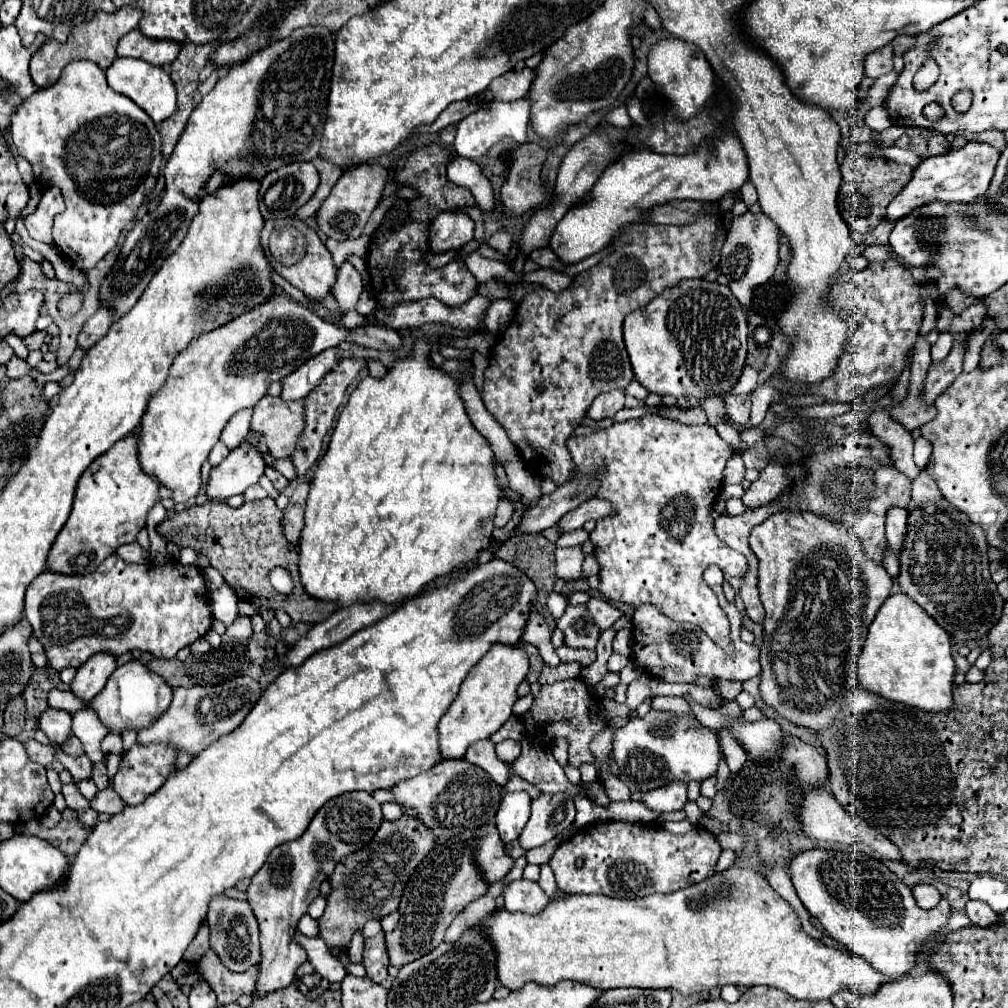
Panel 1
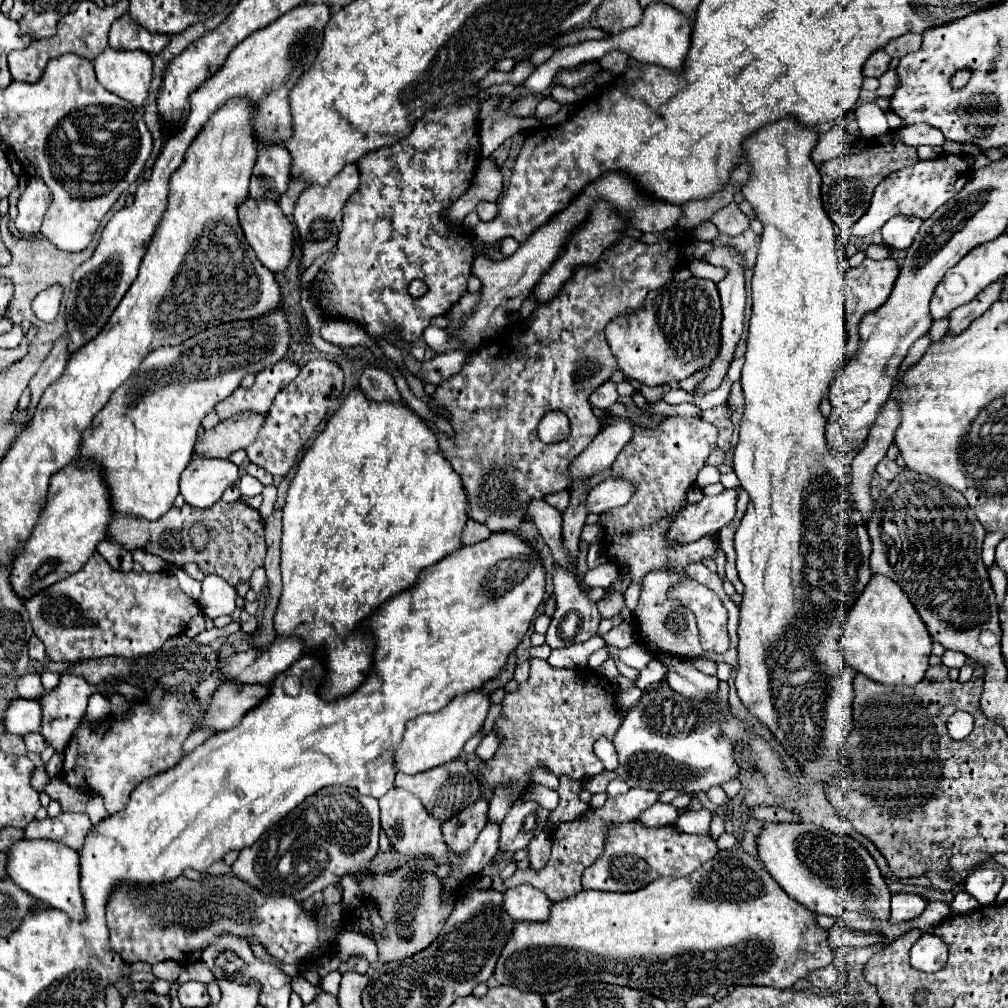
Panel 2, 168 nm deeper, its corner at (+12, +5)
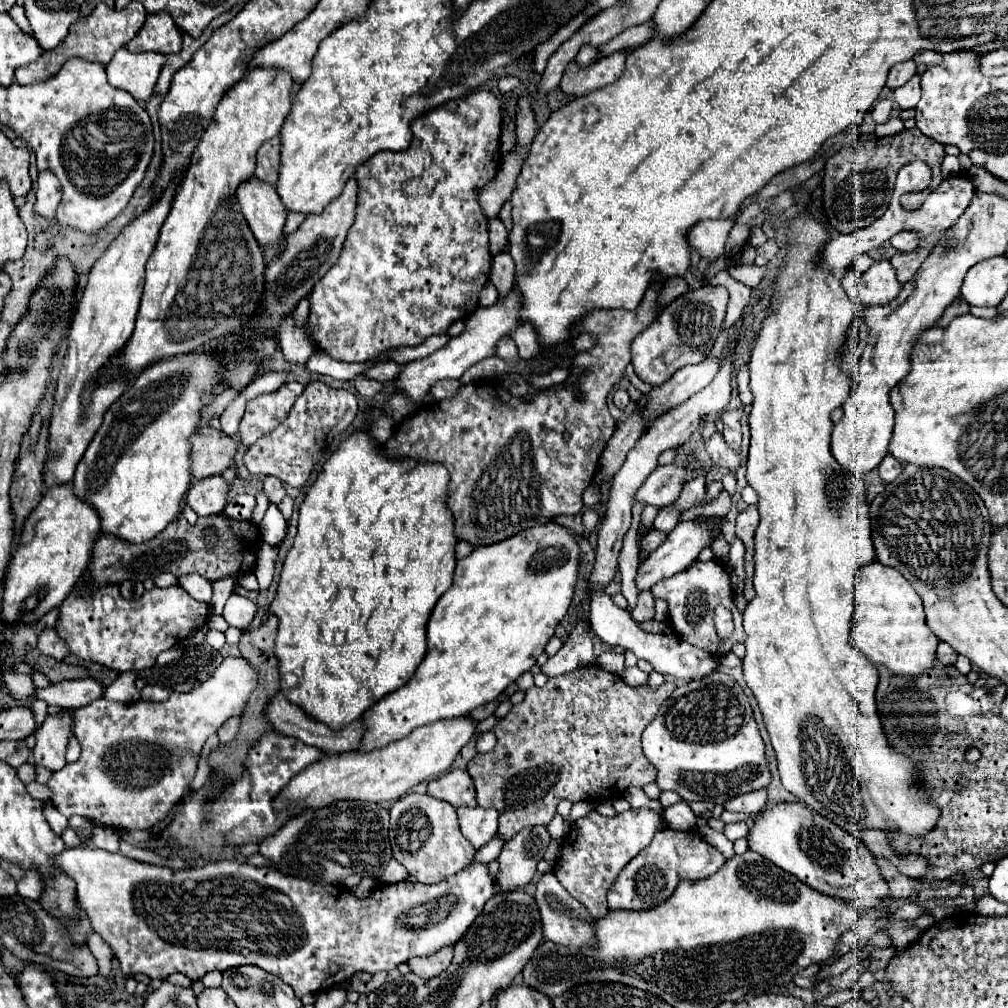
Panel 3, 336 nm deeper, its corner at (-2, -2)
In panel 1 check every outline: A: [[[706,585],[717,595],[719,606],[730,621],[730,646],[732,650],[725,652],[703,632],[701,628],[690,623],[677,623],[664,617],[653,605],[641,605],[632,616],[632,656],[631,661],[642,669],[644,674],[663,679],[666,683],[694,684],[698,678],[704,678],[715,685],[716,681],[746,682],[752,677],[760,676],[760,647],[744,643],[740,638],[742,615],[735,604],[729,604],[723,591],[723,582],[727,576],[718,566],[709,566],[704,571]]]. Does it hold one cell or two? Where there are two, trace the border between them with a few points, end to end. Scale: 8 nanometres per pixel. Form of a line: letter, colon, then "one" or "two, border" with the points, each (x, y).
A: one

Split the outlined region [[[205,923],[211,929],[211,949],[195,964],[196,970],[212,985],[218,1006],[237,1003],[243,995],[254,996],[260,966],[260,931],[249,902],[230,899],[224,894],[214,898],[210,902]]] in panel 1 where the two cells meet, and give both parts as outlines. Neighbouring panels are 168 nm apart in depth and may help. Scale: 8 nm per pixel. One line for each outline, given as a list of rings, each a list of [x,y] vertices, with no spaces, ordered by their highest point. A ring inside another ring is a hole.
[[[219,896],[210,902],[206,922],[210,926],[210,946],[226,968],[234,972],[244,972],[260,960],[260,931],[257,918],[246,900],[237,901]]]
[[[209,949],[196,964],[196,970],[212,985],[218,1006],[237,1003],[243,995],[254,996],[260,962],[244,972],[234,972],[222,964],[213,949]]]

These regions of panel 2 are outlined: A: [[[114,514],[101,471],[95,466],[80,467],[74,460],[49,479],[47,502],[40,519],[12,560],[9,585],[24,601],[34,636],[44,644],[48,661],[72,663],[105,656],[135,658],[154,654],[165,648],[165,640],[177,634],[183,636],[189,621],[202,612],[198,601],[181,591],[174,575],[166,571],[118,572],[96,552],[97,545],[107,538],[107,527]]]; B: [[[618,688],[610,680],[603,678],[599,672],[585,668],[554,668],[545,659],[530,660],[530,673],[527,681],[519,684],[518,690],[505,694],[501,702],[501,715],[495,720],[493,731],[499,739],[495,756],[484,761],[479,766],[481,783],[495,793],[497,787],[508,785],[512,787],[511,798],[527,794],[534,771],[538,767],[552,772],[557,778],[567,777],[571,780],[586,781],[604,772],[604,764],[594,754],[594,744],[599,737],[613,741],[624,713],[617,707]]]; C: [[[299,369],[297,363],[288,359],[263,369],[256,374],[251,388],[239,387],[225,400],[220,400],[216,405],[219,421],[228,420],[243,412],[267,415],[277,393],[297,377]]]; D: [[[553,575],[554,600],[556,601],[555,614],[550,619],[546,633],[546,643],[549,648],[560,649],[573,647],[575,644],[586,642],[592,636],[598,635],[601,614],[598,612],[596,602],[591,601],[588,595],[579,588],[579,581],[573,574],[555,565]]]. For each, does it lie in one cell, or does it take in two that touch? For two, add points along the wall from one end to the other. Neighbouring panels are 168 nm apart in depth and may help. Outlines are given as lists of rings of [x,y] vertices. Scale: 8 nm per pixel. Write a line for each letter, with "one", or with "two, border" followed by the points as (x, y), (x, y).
A: two, border (95, 550), (75, 572), (50, 584), (24, 601)
B: one
C: one
D: one

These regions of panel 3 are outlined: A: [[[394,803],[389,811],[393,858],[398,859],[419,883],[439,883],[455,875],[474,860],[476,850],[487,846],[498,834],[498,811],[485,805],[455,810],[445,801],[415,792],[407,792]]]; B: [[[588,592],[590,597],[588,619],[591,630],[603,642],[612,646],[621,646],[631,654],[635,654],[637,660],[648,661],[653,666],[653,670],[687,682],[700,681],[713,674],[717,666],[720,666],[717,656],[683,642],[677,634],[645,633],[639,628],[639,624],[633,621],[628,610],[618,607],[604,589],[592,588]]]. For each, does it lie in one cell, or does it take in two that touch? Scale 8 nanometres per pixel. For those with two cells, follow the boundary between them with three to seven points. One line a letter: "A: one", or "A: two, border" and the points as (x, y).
A: two, border (456, 810), (457, 824), (462, 836), (476, 849)
B: one

